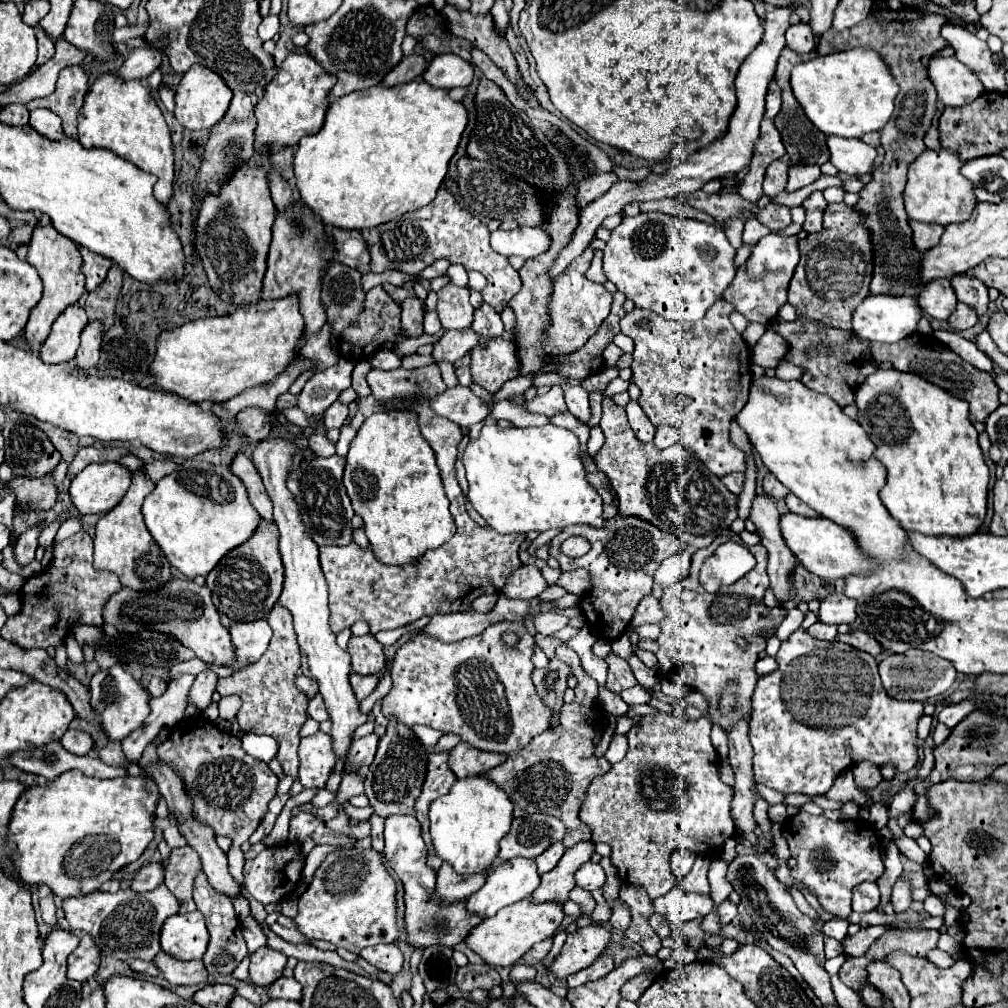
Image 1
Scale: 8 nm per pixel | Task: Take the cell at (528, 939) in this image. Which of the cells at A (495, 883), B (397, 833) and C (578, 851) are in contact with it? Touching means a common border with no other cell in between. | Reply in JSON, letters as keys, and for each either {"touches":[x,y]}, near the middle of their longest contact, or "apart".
{"A":{"touches":[505,907]},"B":{"touches":[472,929]},"C":{"touches":[546,901]}}

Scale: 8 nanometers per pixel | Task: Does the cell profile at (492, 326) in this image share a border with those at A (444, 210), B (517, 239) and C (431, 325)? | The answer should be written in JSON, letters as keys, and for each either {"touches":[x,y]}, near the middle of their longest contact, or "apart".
{"A":{"touches":[491,305]},"B":"apart","C":"apart"}

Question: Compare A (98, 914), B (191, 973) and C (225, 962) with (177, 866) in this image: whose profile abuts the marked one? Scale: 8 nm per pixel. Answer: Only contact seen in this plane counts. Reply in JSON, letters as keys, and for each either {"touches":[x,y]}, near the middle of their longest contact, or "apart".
{"A":{"touches":[172,893]},"B":"apart","C":{"touches":[193,885]}}

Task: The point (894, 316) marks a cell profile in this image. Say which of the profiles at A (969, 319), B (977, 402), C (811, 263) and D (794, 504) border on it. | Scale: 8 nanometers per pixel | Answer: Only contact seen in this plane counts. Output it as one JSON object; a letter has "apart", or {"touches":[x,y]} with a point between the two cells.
{"A":"apart","B":{"touches":[893,342]},"C":{"touches":[854,310]},"D":"apart"}

